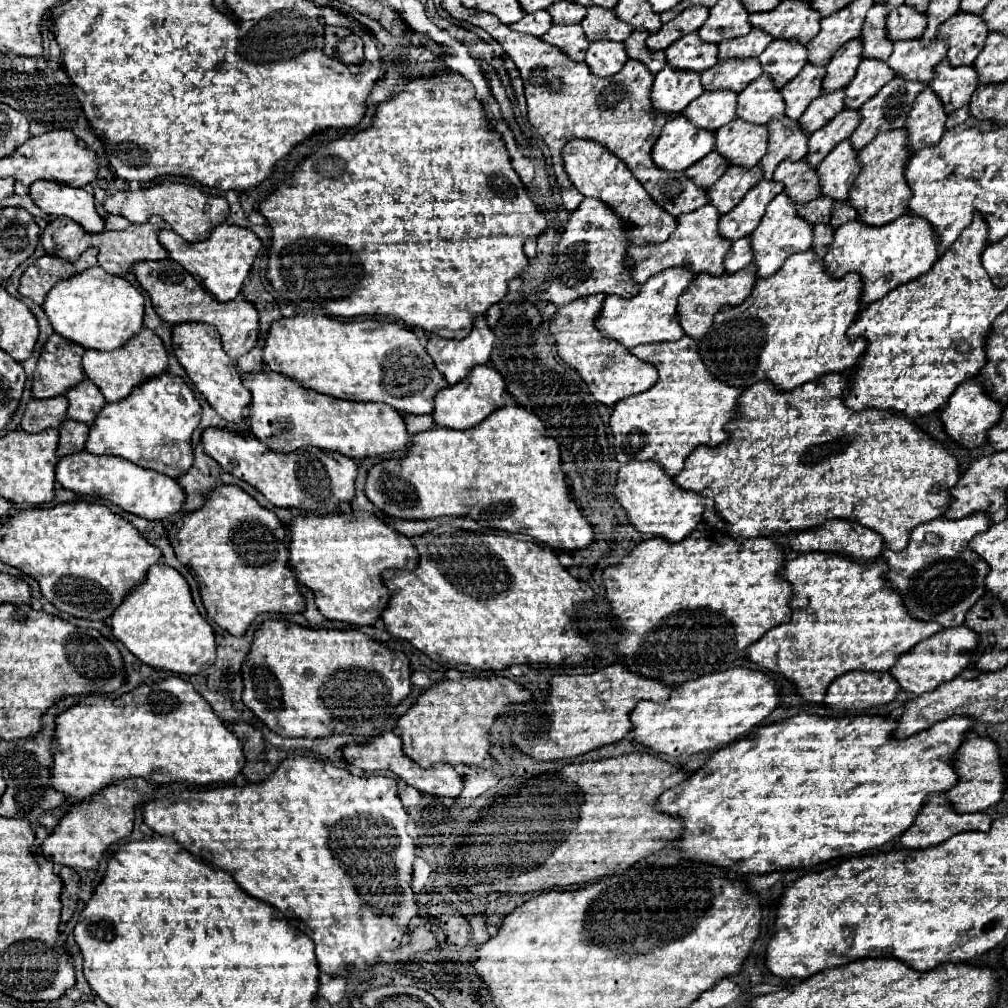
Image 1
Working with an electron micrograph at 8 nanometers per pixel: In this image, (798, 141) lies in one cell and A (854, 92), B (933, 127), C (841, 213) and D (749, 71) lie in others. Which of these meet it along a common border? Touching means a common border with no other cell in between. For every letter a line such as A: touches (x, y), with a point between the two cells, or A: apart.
A: apart
B: apart
C: apart
D: apart

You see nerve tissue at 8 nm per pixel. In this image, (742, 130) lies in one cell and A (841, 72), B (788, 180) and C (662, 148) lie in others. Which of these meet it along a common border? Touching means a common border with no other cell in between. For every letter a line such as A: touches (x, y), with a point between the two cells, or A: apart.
A: apart
B: apart
C: touches (714, 140)

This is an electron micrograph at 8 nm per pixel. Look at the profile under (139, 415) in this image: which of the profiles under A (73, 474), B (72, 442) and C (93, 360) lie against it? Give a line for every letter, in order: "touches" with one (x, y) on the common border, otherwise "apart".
A: touches (132, 463)
B: touches (86, 438)
C: touches (136, 387)

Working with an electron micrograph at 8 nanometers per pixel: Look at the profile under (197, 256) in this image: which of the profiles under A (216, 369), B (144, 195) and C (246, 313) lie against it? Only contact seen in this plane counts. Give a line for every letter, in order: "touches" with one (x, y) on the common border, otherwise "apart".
A: apart
B: touches (195, 241)
C: touches (201, 283)

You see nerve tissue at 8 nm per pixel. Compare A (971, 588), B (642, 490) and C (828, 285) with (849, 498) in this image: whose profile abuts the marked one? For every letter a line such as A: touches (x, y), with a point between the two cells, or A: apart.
A: touches (910, 534)
B: touches (692, 491)
C: touches (795, 387)

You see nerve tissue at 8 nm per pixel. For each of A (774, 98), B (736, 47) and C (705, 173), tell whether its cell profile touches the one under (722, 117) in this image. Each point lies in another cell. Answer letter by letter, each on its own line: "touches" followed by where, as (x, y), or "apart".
A: touches (736, 104)
B: apart
C: apart

